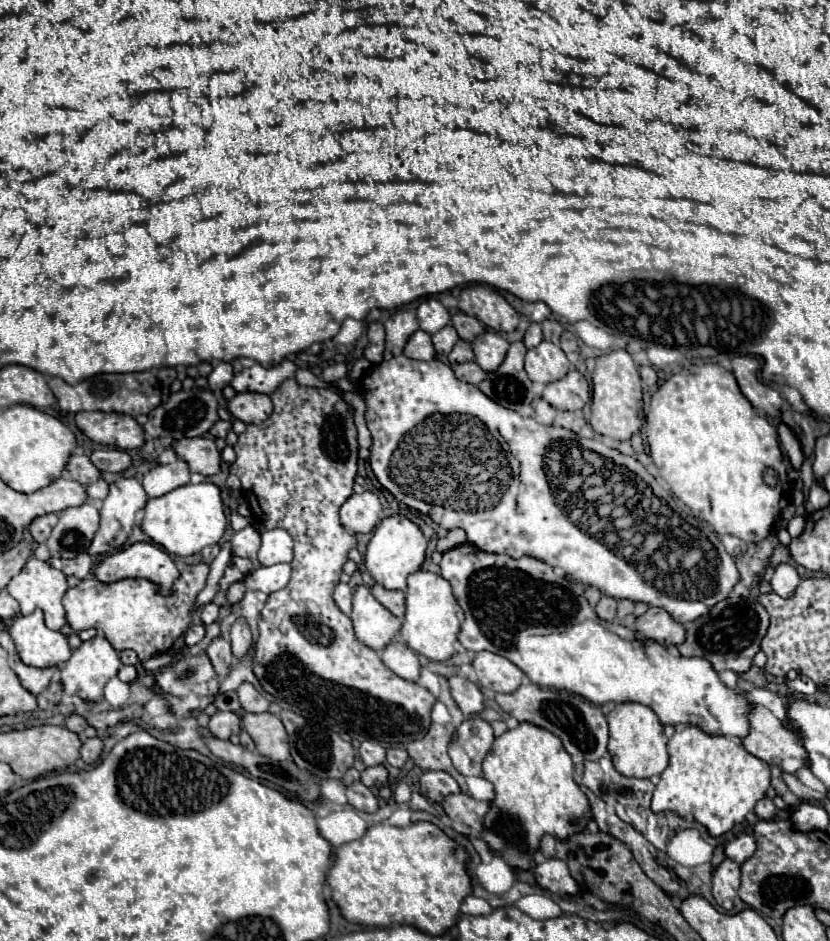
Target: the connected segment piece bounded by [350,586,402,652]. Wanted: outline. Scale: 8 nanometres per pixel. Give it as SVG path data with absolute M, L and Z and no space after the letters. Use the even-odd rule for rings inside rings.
M366 586L354 590L354 610L350 618L354 622L356 638L376 652L384 650L402 628L402 622L396 616L390 616L390 612L370 596Z

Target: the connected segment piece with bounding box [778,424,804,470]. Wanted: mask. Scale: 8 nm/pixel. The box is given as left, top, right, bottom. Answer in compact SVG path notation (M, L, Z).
M780 424L778 426L778 436L780 436L780 444L782 448L786 450L788 458L790 458L790 464L794 470L800 470L802 462L804 462L804 454L802 454L802 448L800 448L800 442L796 440L794 432L786 426L786 424Z

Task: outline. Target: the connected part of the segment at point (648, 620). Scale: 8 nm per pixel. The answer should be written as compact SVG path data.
M648 608L646 614L636 618L636 640L646 642L654 640L658 644L678 646L684 642L682 624L674 622L672 616L664 608Z

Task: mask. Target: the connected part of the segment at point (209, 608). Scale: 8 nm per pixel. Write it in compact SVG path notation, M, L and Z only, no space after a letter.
M214 602L202 606L202 612L200 612L200 620L202 620L202 624L208 626L208 624L216 622L216 620L218 620L218 612L220 612L220 608L218 608Z

